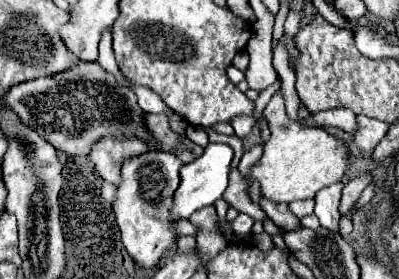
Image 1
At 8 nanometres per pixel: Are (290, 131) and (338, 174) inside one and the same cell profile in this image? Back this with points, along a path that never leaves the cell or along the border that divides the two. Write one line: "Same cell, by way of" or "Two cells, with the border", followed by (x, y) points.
Same cell, by way of (314, 150)

